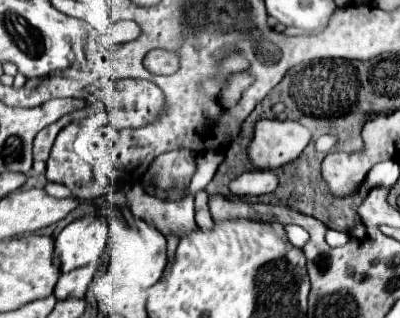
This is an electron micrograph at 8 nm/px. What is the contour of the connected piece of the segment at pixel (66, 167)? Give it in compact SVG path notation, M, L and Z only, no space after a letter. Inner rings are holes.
M83 121L65 127L61 135L57 137L51 157L47 159L47 171L45 171L47 181L61 183L67 187L93 181L91 165L81 155L77 155L73 149L75 133L79 133L79 129L83 129Z

